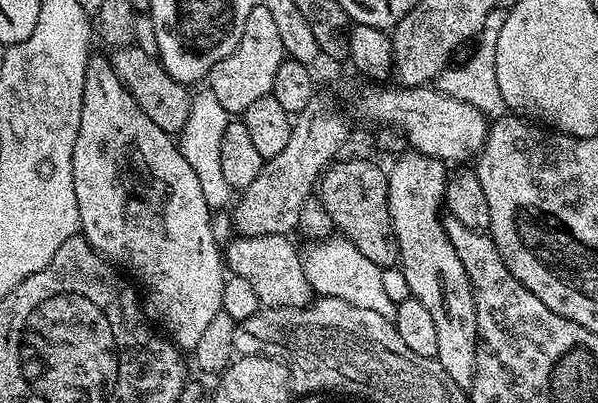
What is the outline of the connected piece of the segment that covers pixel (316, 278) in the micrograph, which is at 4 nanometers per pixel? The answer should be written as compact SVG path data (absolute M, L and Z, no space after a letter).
M341 237L316 239L312 246L302 253L306 279L312 287L313 294L322 297L337 297L346 299L346 303L354 303L354 307L366 307L370 311L378 311L378 315L392 318L396 313L396 302L386 295L382 284L384 270L378 268L358 247L354 247Z

